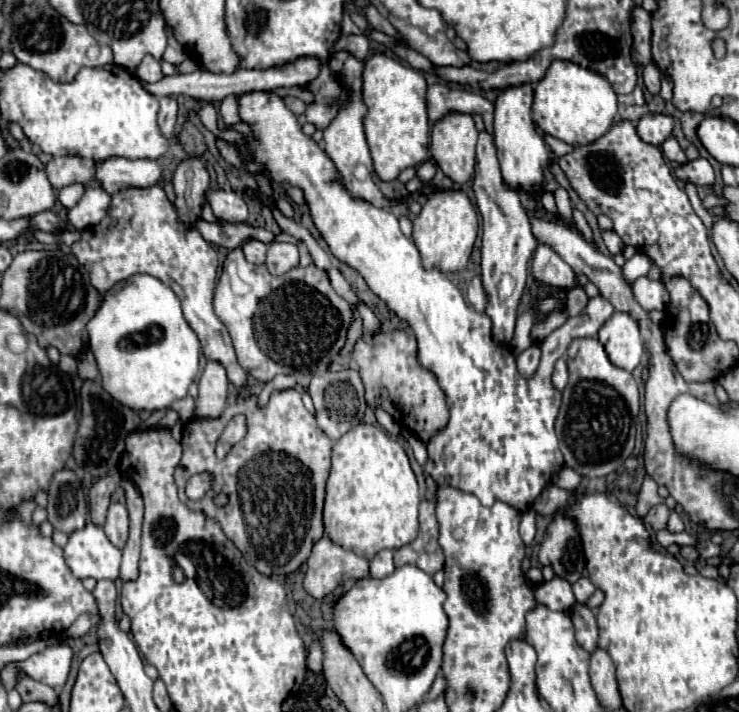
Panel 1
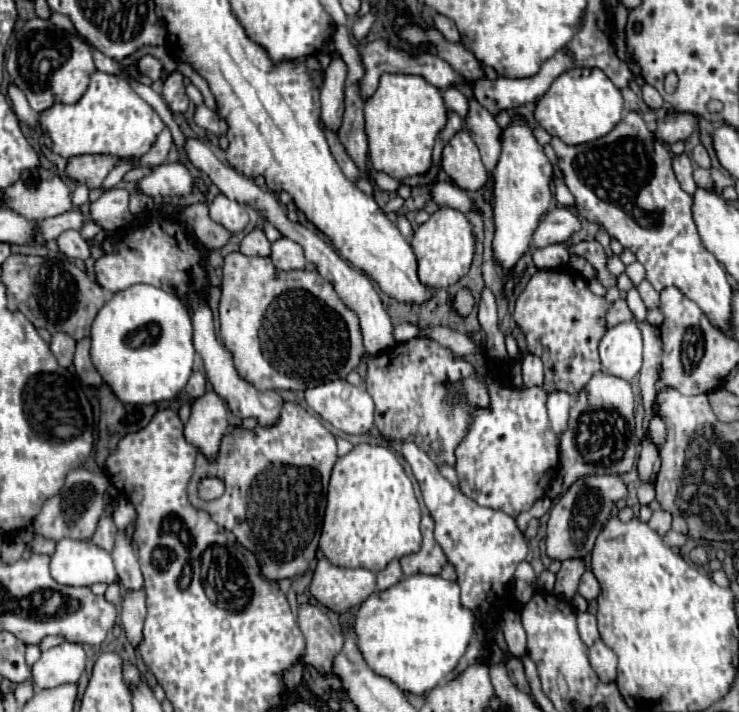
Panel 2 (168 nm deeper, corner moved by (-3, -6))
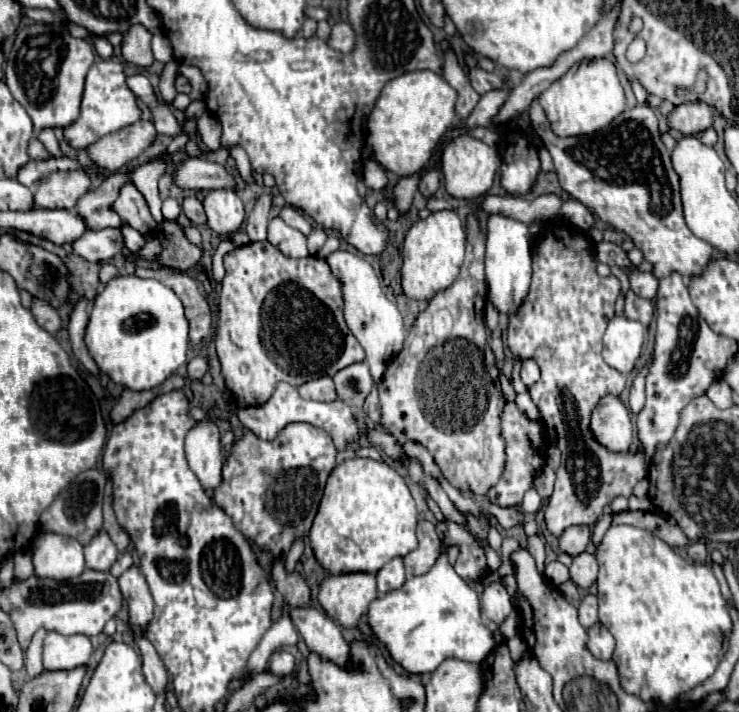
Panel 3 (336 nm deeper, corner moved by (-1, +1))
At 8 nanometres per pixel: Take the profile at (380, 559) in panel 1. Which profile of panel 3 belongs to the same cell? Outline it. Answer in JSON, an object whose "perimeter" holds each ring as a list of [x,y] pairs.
{"perimeter":[[[402,558],[390,560],[390,562],[376,574],[376,578],[378,578],[378,592],[380,592],[380,596],[384,596],[384,594],[390,592],[390,590],[398,590],[398,588],[406,582]]]}

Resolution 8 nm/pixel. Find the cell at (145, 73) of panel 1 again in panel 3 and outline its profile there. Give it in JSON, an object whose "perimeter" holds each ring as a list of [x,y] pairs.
{"perimeter":[[[134,24],[128,28],[128,32],[124,34],[124,42],[122,42],[122,56],[126,62],[136,64],[140,68],[148,68],[154,62],[152,56],[152,48],[150,48],[150,38],[152,34],[140,26]]]}

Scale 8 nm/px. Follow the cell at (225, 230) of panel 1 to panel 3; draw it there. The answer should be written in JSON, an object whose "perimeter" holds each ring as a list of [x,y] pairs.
{"perimeter":[[[188,196],[188,198],[184,198],[184,202],[182,202],[182,210],[184,210],[186,218],[188,218],[194,226],[200,226],[200,224],[206,222],[206,214],[204,214],[202,202],[200,202],[196,196]]]}

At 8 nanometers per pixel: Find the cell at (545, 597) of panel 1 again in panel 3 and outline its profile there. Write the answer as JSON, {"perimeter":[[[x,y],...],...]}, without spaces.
{"perimeter":[[[570,526],[560,536],[560,548],[572,556],[586,550],[590,542],[590,526]]]}

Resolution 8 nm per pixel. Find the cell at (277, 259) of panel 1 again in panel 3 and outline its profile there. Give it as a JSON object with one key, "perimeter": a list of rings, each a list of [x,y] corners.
{"perimeter":[[[276,216],[274,220],[270,220],[268,240],[270,240],[276,248],[280,248],[284,254],[288,254],[288,256],[292,256],[292,258],[308,256],[306,236],[304,236],[300,230],[290,228],[280,216]]]}

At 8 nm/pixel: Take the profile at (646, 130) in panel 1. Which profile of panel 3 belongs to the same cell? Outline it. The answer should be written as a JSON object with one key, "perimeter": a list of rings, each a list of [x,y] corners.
{"perimeter":[[[684,102],[668,116],[668,126],[682,134],[698,134],[712,126],[716,110],[706,102]]]}

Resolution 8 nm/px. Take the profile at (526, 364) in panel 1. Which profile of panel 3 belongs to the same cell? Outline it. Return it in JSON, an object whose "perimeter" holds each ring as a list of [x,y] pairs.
{"perimeter":[[[522,360],[522,370],[520,370],[520,378],[522,378],[522,382],[530,388],[538,378],[540,378],[540,368],[536,366],[536,362],[534,360]]]}

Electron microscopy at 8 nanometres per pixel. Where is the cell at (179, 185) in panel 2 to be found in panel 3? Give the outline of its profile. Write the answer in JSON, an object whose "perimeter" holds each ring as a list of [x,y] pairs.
{"perimeter":[[[188,158],[182,162],[174,174],[174,182],[186,190],[234,190],[234,176],[220,164],[204,158]]]}

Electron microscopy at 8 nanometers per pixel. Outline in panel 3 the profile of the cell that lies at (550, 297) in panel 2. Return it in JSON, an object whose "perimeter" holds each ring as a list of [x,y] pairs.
{"perimeter":[[[548,220],[540,236],[532,238],[532,286],[522,308],[510,316],[508,348],[516,358],[534,358],[540,366],[540,380],[530,388],[530,398],[540,408],[542,420],[554,424],[562,464],[556,470],[556,484],[546,506],[546,526],[560,536],[568,526],[592,526],[602,508],[616,496],[630,496],[638,480],[646,476],[644,452],[610,452],[590,430],[590,414],[608,396],[620,396],[626,376],[602,360],[602,336],[614,318],[614,302],[620,294],[616,276],[600,278],[596,272],[592,240],[582,230]]]}

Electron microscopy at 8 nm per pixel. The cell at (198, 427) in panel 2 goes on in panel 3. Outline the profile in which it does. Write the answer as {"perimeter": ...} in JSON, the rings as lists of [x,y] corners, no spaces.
{"perimeter":[[[202,420],[186,438],[186,460],[202,488],[212,492],[222,482],[222,444],[214,422]]]}

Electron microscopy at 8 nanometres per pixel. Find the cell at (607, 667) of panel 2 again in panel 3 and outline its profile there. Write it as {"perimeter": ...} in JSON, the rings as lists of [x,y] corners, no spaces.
{"perimeter":[[[596,622],[590,630],[588,630],[588,650],[600,658],[600,660],[610,660],[612,652],[614,652],[614,638],[608,632],[606,626],[602,626],[600,622]]]}

